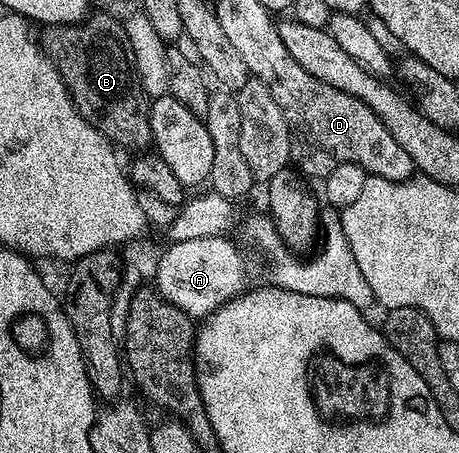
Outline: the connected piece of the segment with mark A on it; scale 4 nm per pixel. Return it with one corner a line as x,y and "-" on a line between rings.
226,235
196,237
193,241
170,243
161,252
158,268
152,278
157,291
191,319
205,319
229,299
235,299
251,286
247,252
235,243

